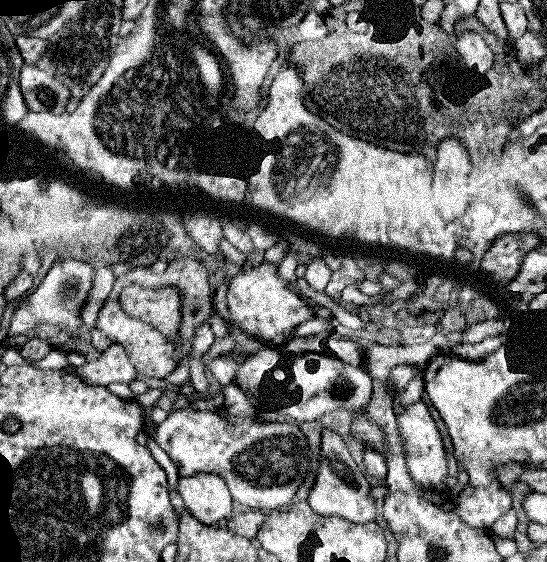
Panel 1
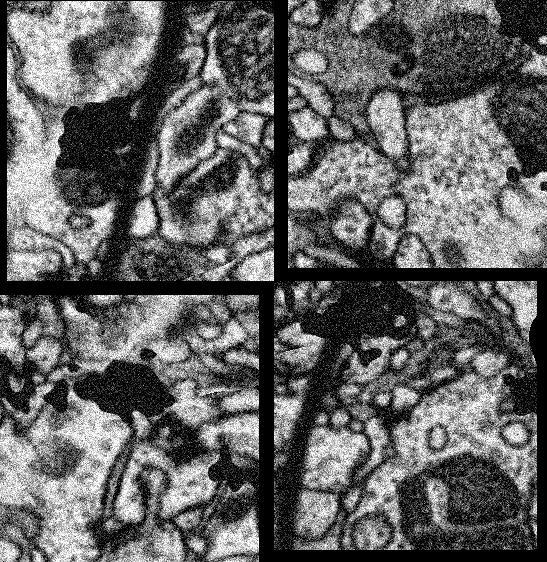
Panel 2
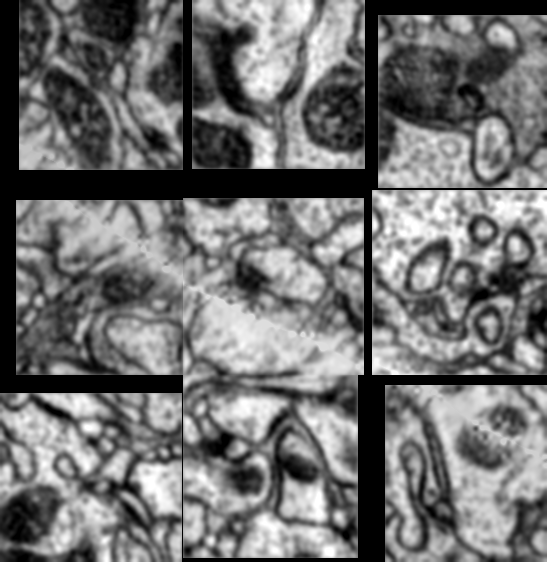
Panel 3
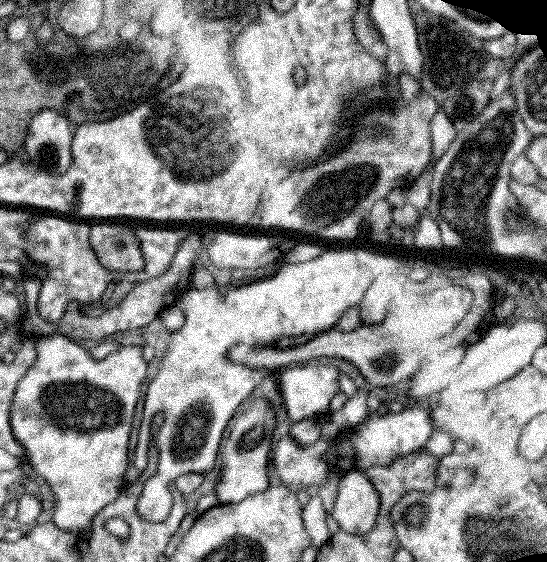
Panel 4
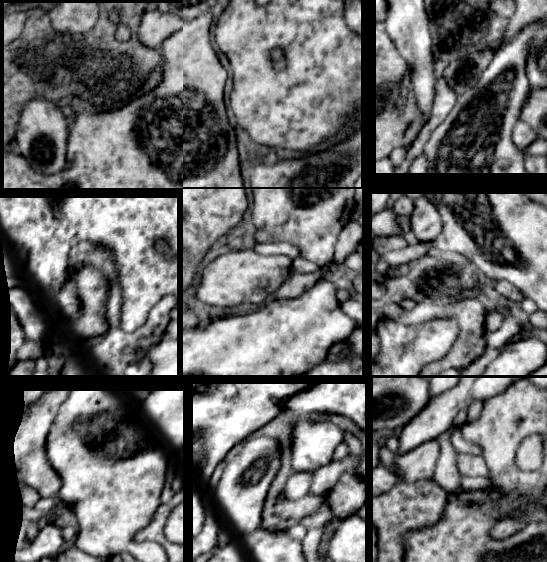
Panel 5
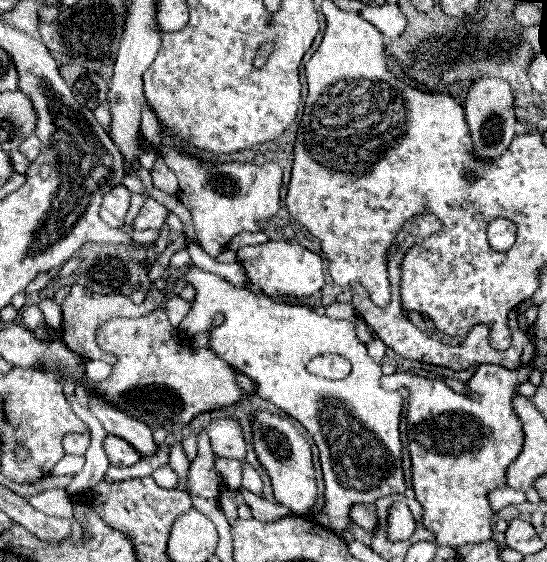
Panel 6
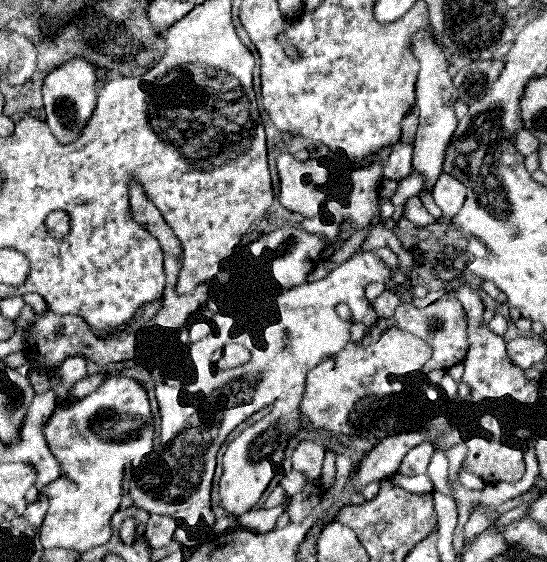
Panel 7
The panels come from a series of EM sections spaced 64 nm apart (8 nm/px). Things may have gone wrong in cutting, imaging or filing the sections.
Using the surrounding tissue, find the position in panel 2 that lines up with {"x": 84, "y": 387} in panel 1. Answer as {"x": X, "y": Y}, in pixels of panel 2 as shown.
{"x": 437, "y": 396}

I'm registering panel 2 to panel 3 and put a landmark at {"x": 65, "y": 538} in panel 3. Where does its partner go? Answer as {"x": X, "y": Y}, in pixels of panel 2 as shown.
{"x": 441, "y": 512}

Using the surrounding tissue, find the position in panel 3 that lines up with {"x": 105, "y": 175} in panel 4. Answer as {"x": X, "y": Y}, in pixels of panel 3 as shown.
{"x": 438, "y": 176}

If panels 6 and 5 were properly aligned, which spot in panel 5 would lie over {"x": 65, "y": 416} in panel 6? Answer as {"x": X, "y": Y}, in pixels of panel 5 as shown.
{"x": 482, "y": 423}

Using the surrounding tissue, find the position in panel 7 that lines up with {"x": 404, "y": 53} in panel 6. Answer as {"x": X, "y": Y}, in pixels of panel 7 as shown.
{"x": 156, "y": 45}

